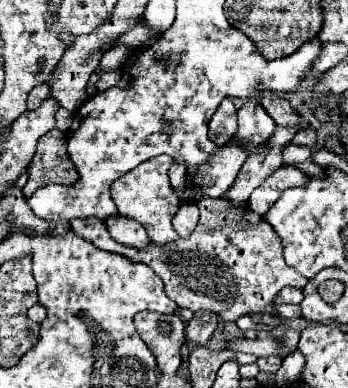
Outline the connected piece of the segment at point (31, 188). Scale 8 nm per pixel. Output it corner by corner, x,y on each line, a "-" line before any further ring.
52,129
44,137
40,137
27,172
28,180
24,187
26,199
32,197
38,187
44,187
48,183
72,185
74,181
78,181
76,167
72,165
66,151
66,133

